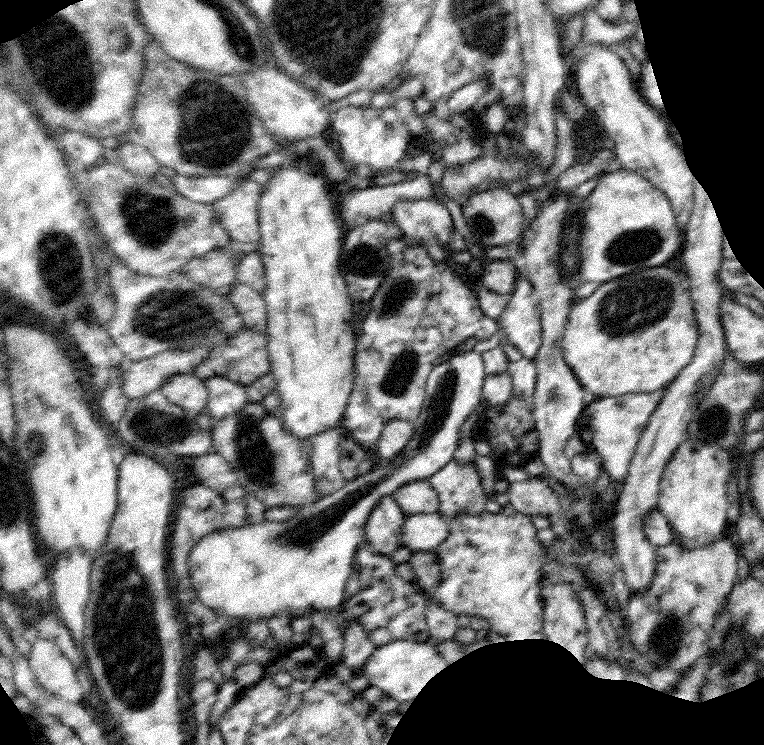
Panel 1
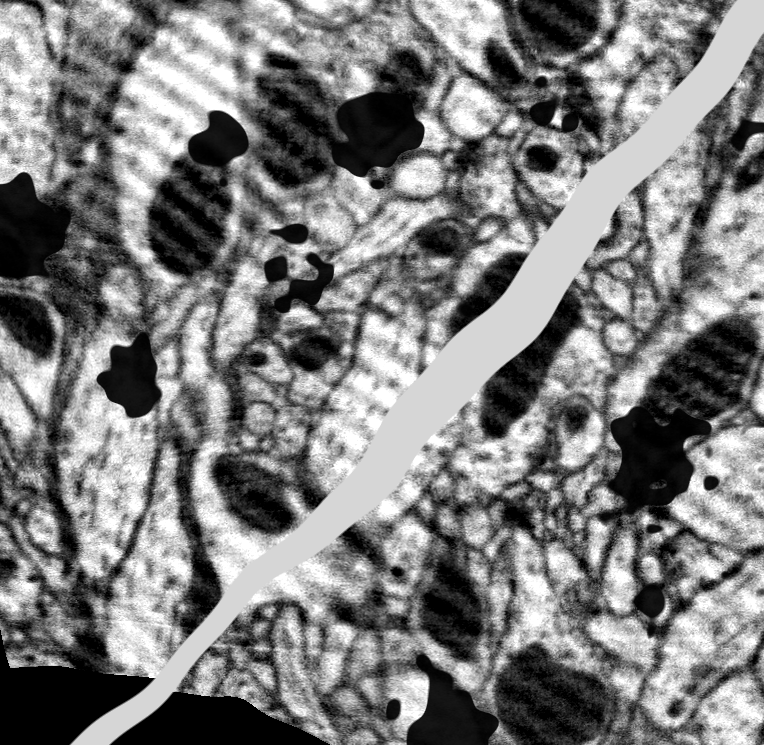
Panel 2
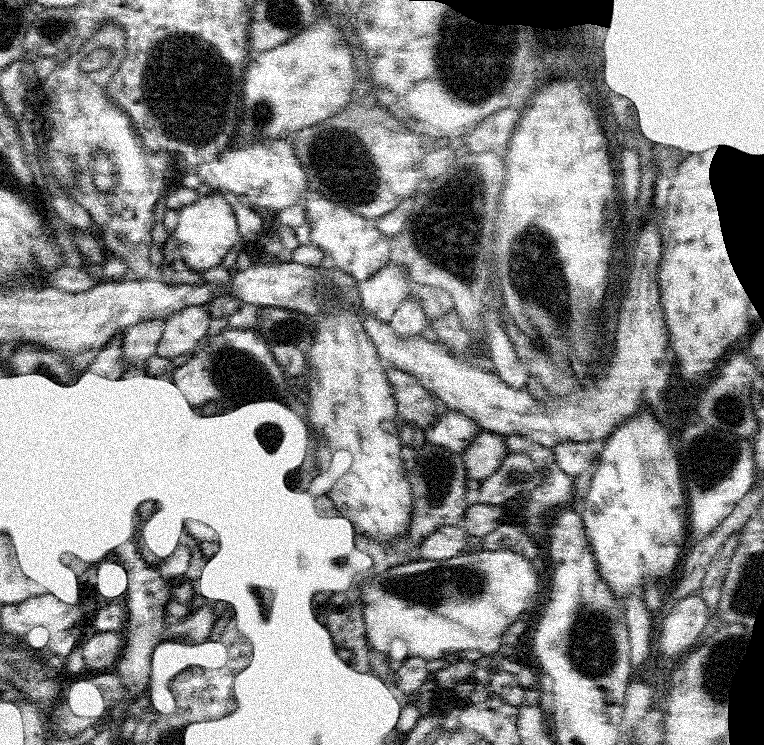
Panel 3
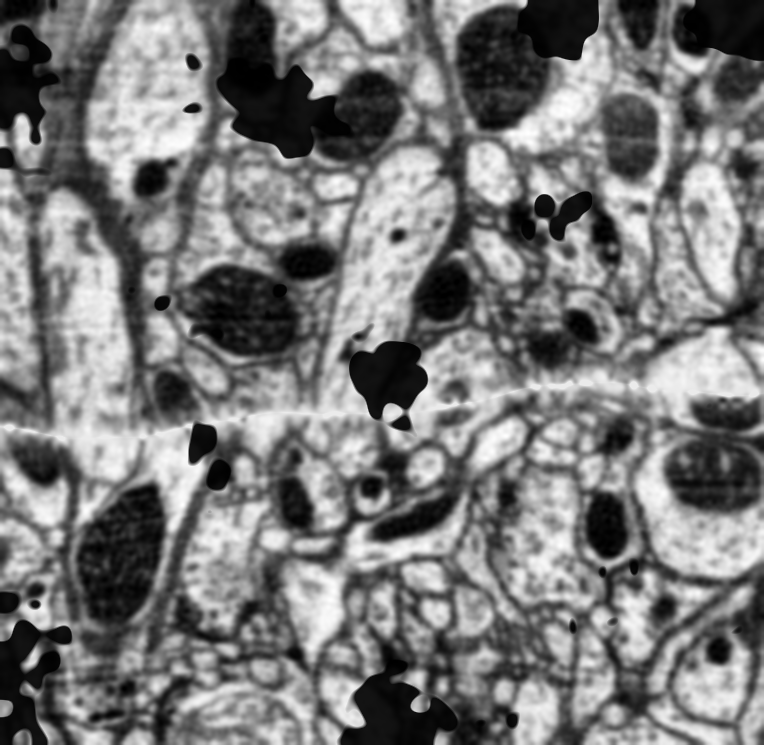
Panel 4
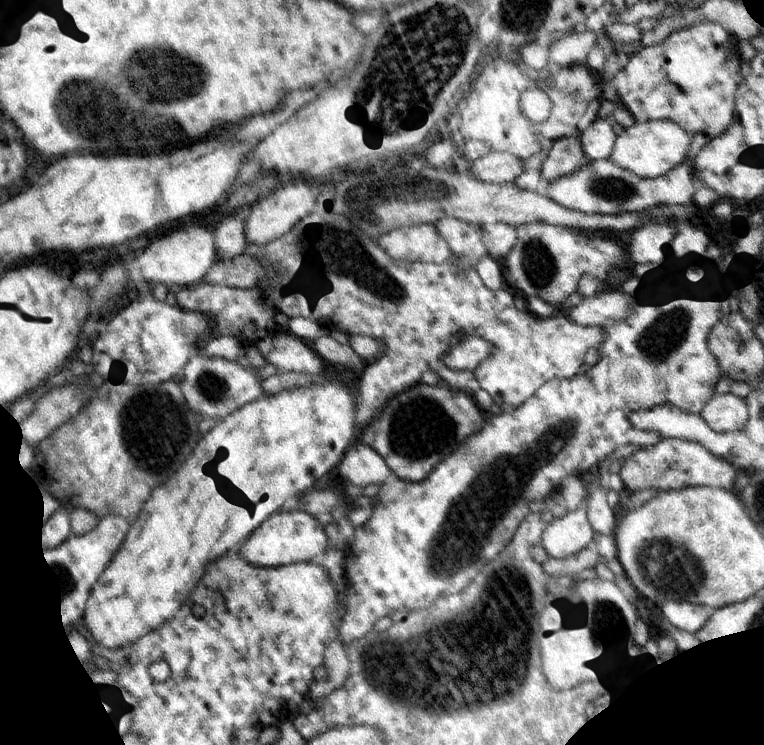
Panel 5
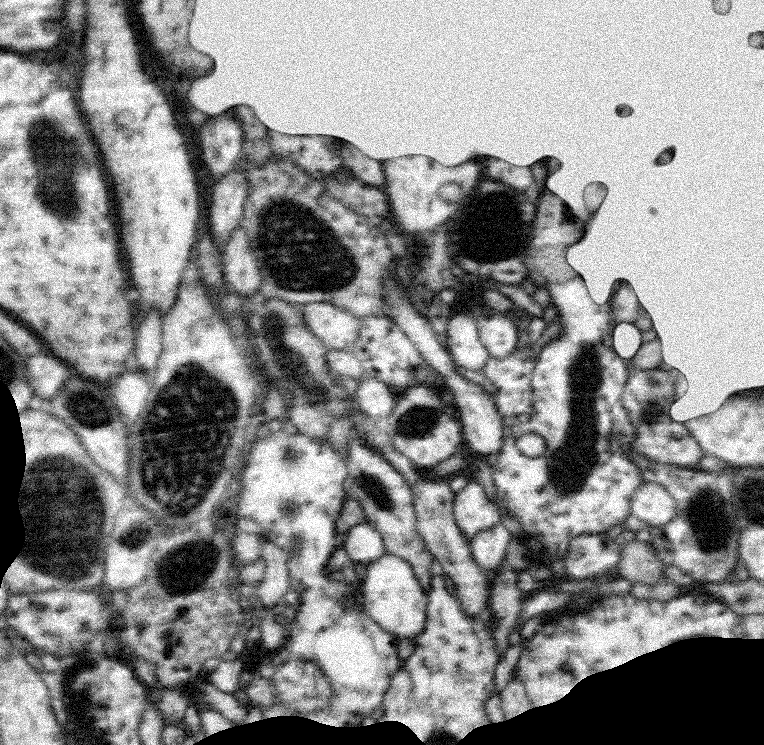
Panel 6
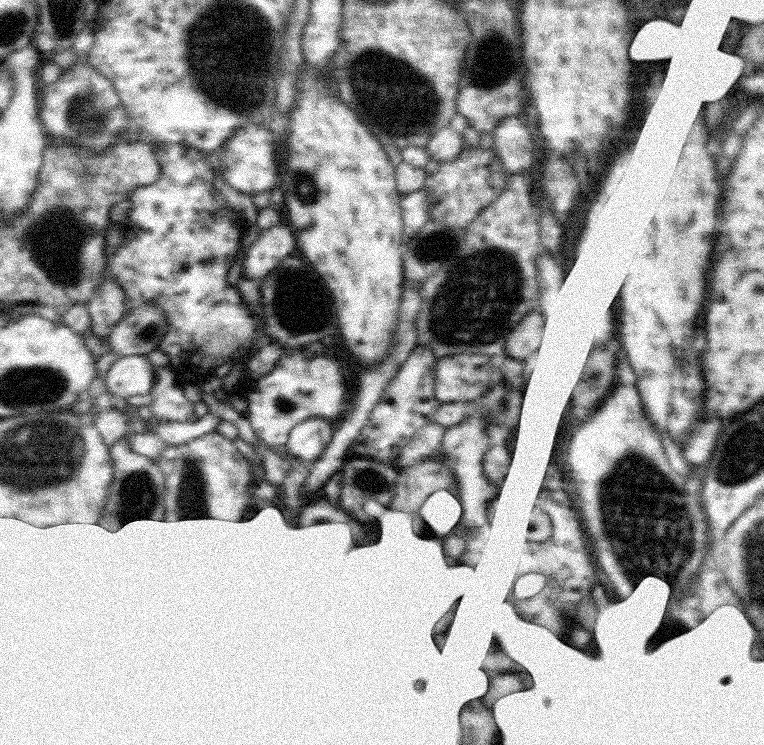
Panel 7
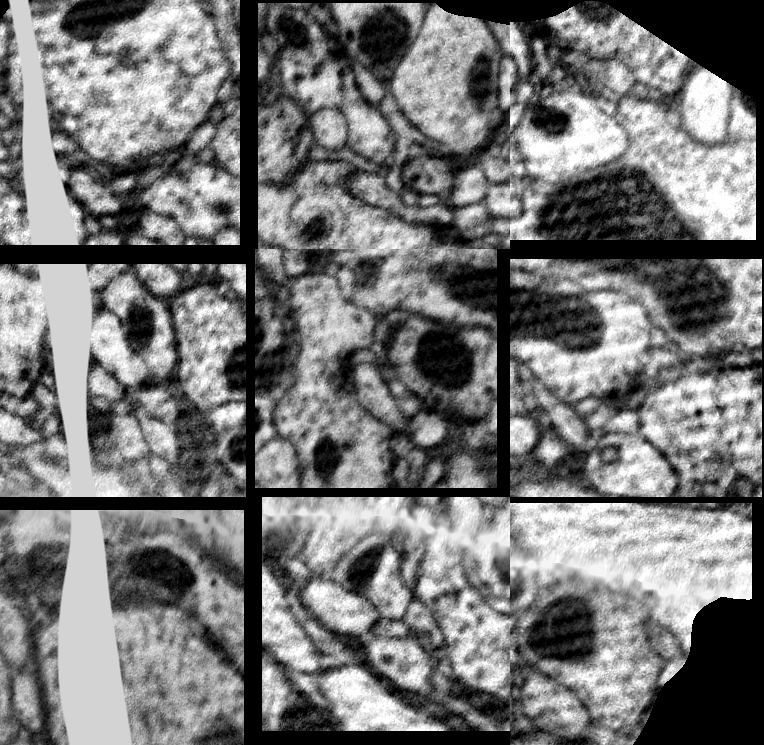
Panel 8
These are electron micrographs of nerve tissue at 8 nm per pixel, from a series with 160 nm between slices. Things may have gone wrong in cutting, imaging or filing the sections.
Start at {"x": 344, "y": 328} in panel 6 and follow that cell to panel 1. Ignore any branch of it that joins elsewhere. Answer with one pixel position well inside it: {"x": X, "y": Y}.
{"x": 242, "y": 357}

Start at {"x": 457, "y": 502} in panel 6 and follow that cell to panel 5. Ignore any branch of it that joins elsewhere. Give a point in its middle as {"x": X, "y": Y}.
{"x": 650, "y": 245}

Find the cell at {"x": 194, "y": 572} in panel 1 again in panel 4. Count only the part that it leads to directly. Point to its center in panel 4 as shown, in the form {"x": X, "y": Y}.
{"x": 428, "y": 526}

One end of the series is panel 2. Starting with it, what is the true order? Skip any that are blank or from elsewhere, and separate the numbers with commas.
2, 3, 1, 4, 7, 6, 5, 8

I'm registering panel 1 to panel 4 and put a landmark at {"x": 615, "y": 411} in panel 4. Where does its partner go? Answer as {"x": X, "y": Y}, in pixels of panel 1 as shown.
{"x": 534, "y": 297}

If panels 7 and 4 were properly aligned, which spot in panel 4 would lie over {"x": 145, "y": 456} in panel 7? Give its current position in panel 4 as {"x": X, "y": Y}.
{"x": 607, "y": 467}

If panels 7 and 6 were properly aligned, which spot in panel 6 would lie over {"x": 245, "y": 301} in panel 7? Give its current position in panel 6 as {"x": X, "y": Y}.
{"x": 541, "y": 225}

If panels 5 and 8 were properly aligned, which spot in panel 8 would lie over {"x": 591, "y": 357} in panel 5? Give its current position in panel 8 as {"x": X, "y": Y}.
{"x": 291, "y": 260}

